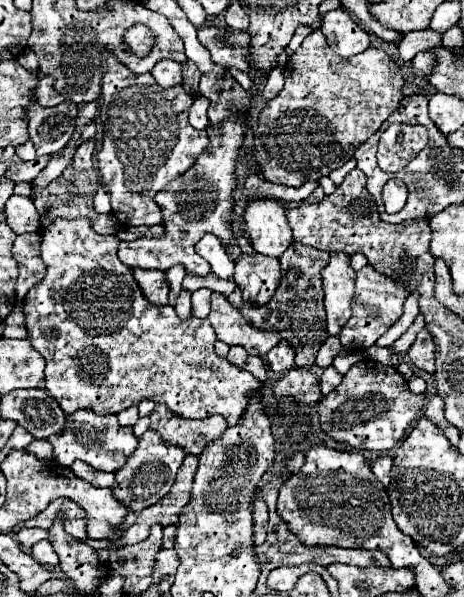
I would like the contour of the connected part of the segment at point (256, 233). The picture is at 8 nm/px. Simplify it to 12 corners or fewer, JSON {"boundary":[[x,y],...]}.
{"boundary":[[254,199],[244,211],[256,253],[280,257],[292,243],[286,209]]}

